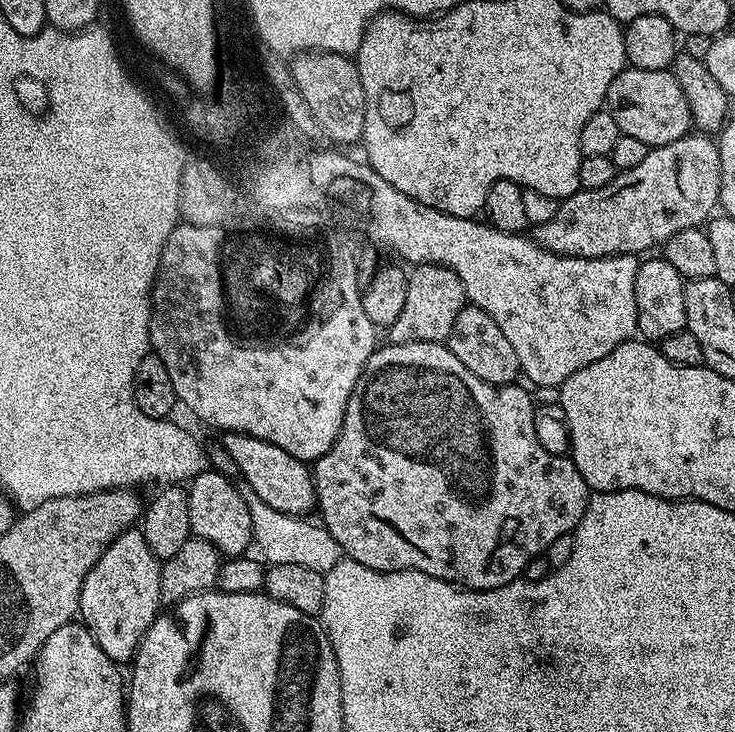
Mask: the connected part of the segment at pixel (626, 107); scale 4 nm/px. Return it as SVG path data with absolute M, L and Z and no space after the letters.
M625 67L624 72L610 82L606 111L618 124L620 135L638 138L649 150L678 142L678 138L689 135L694 128L690 102L686 102L686 94L682 94L682 86L678 86L671 71Z

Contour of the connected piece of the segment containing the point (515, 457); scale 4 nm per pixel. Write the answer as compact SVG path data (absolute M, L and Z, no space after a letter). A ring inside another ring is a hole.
M410 342L409 344L388 344L387 346L377 347L376 351L370 354L370 358L366 362L366 366L362 370L362 374L350 394L348 405L346 406L346 414L342 422L342 430L338 434L334 446L330 446L330 450L326 450L326 454L322 454L311 465L312 481L316 487L316 508L321 516L319 516L319 519L322 521L324 529L334 538L334 542L338 542L341 553L349 560L362 562L362 566L370 566L370 570L378 570L379 572L418 570L427 576L433 576L439 580L447 580L449 584L463 586L469 590L497 588L498 586L506 586L512 580L521 579L524 575L524 567L528 565L530 558L545 555L550 542L554 542L554 538L562 538L563 536L575 533L577 526L580 524L582 514L588 508L588 497L590 495L589 486L582 478L579 470L576 469L576 463L567 455L560 456L561 454L557 454L556 452L548 452L538 442L536 431L534 430L537 405L535 403L532 404L532 399L534 399L533 393L522 388L519 383L491 384L490 382L482 382L482 378L478 378L478 374L470 374L470 370L466 370L466 366L462 366L462 362L458 362L458 358L454 358L452 351L443 343Z

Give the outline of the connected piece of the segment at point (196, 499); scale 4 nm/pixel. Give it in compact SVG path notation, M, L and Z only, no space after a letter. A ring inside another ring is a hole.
M213 470L200 472L187 485L186 491L193 536L210 542L228 558L245 555L253 547L250 510L246 510L246 502L242 502L242 494L238 494L231 479Z

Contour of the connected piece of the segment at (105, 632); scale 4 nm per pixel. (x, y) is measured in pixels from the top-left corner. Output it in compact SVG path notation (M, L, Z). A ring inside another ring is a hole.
M133 526L94 562L90 574L82 582L79 619L90 630L94 642L102 646L106 658L124 666L135 656L146 630L162 611L160 603L160 561L150 550L143 531Z

